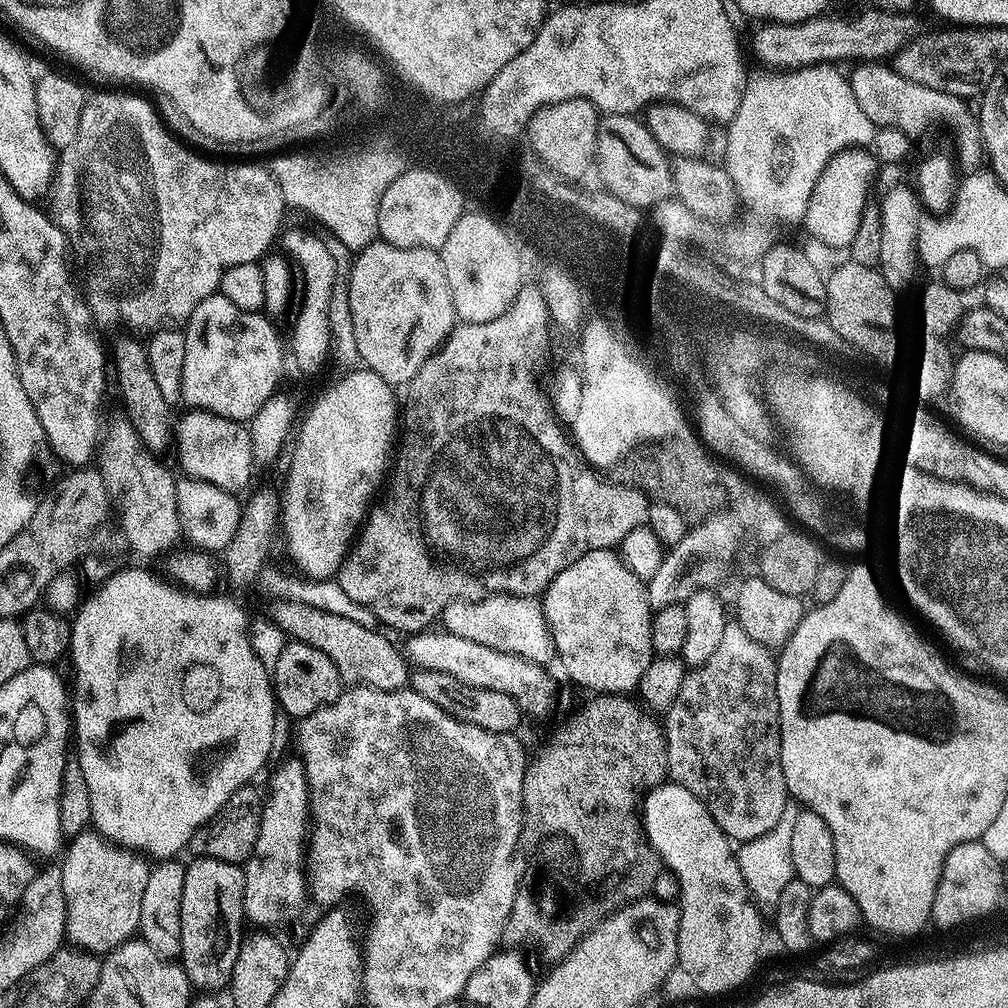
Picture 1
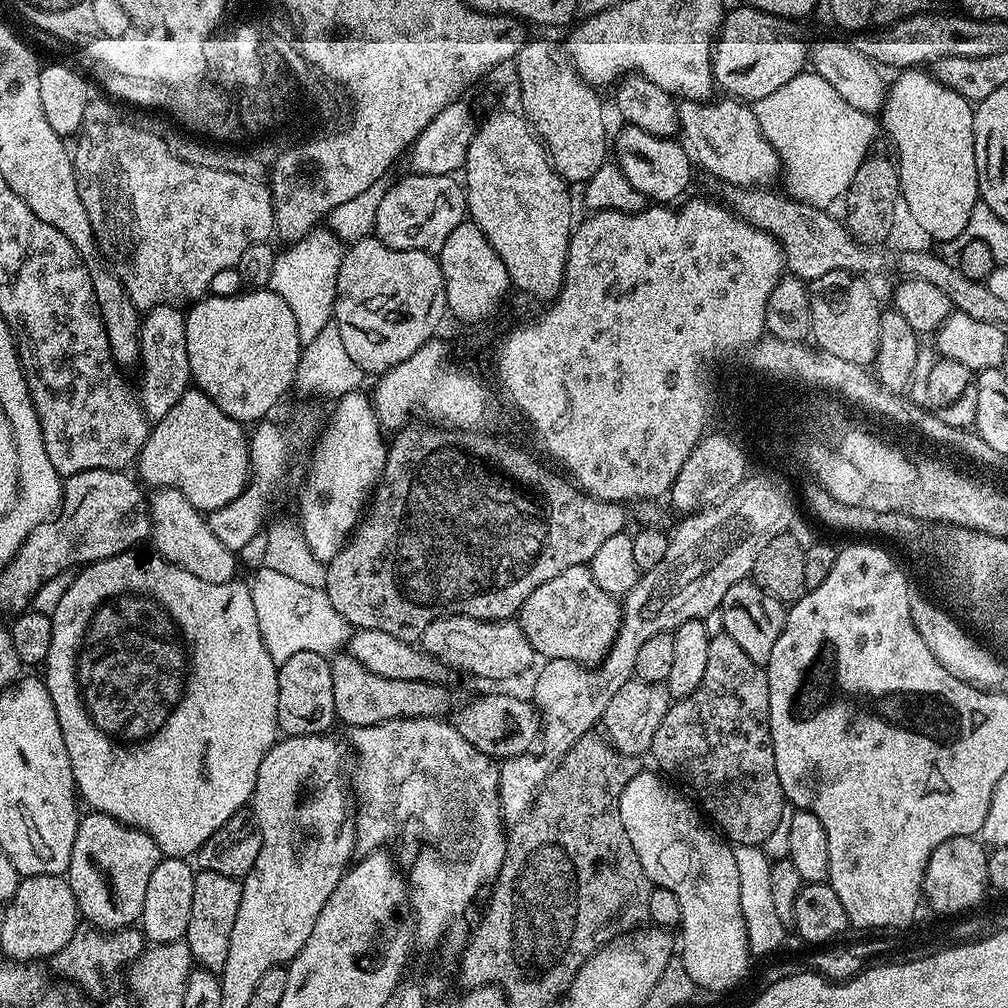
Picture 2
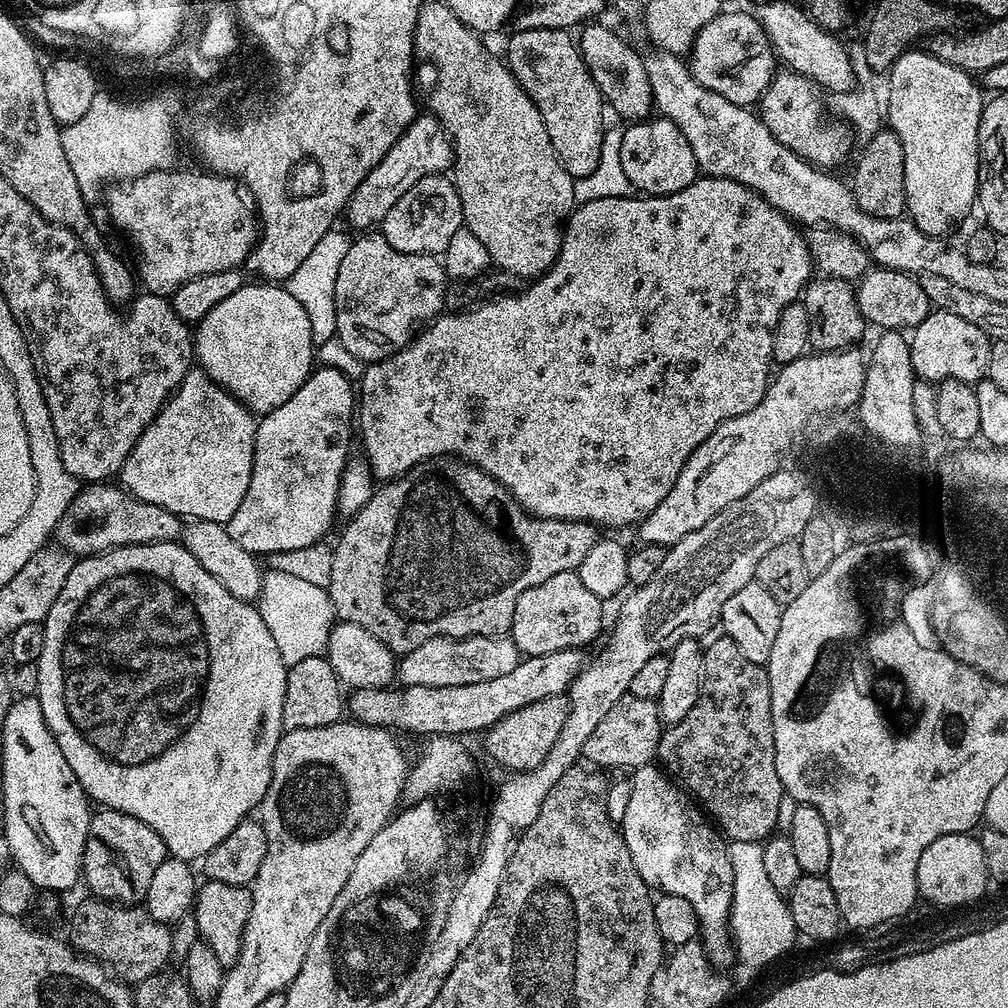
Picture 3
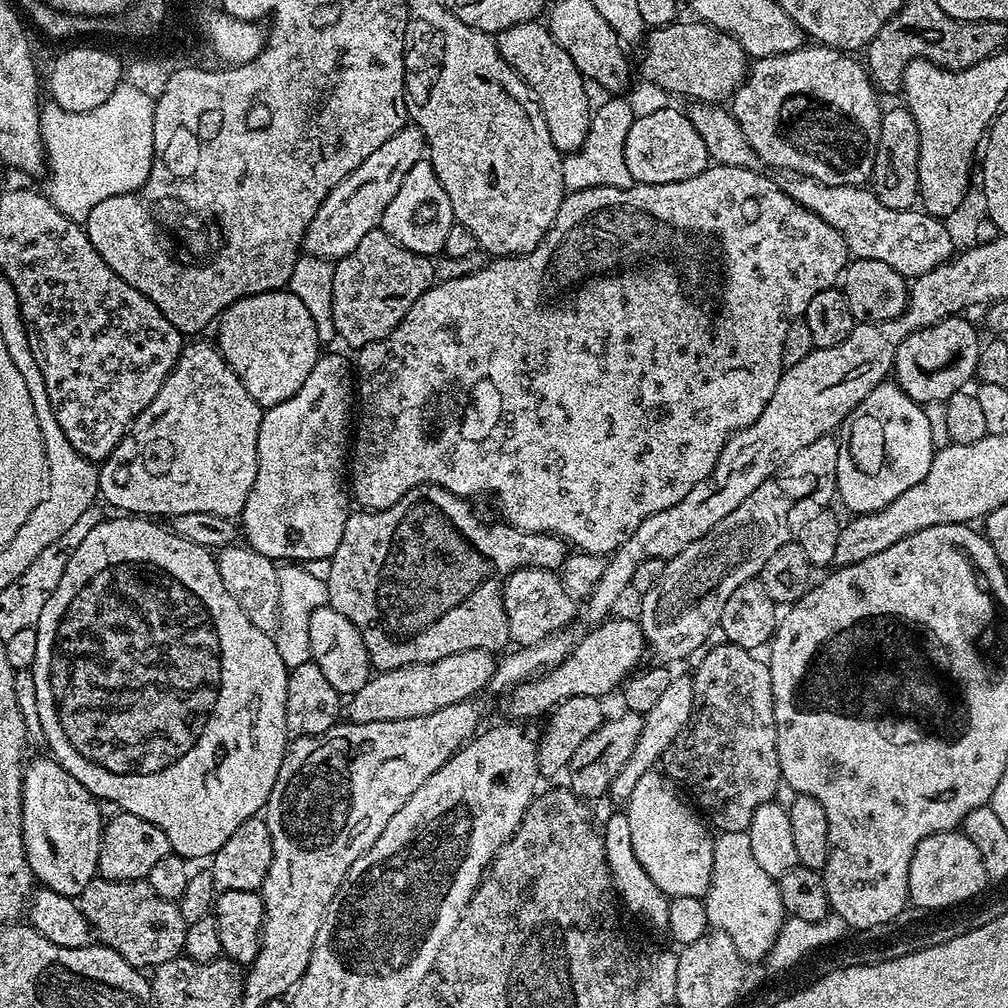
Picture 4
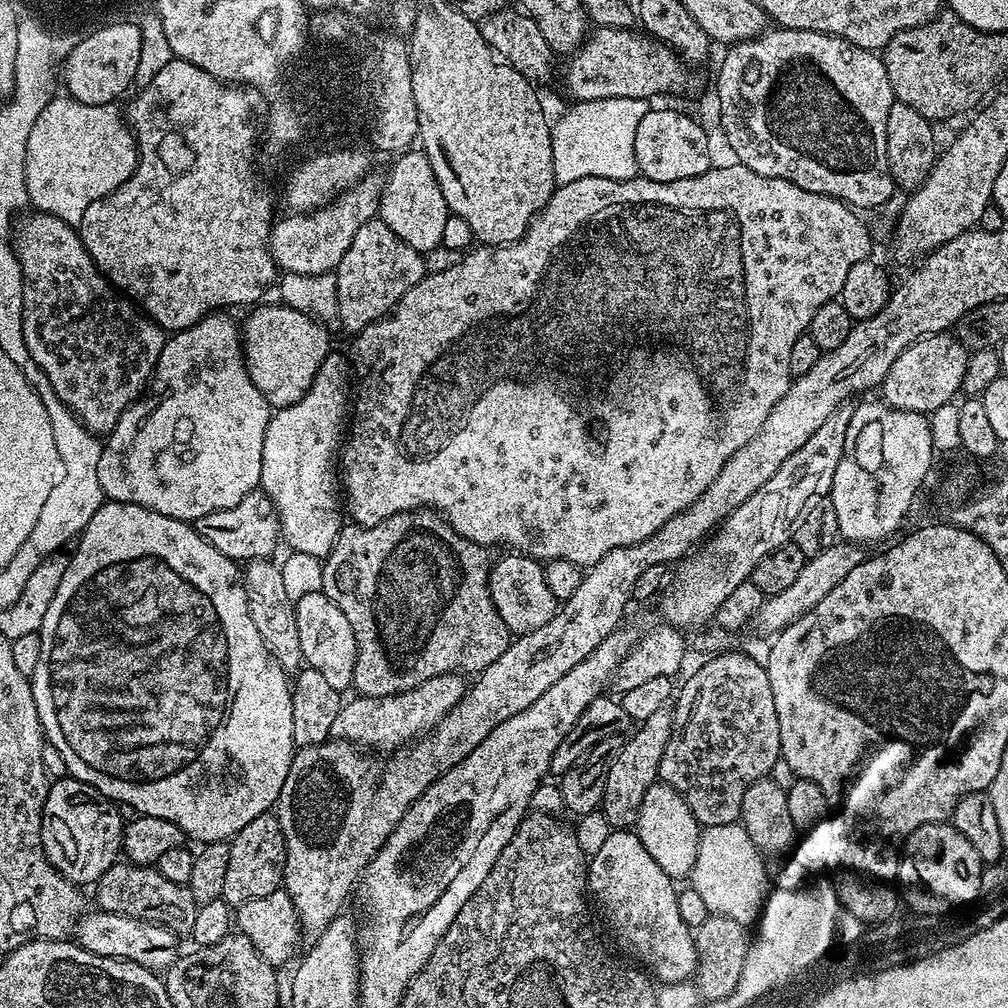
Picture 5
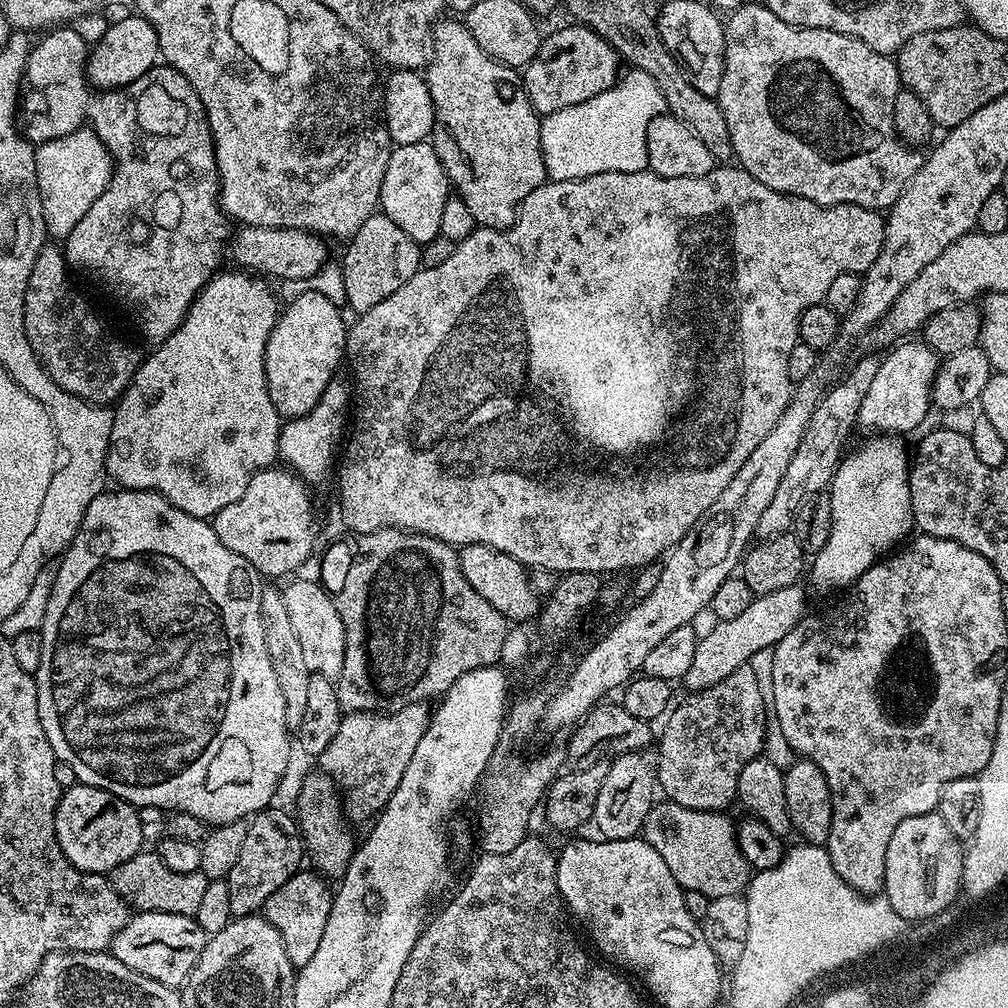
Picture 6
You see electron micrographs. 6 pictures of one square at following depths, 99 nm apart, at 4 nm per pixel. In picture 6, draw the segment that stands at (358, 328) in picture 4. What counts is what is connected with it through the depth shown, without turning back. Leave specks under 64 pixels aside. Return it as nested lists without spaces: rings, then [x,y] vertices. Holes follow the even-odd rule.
[[[373,214],[358,226],[358,230],[347,241],[342,259],[344,282],[346,284],[346,304],[359,314],[378,306],[382,298],[390,298],[402,282],[406,282],[421,269],[421,245],[413,242],[390,218],[383,214]]]

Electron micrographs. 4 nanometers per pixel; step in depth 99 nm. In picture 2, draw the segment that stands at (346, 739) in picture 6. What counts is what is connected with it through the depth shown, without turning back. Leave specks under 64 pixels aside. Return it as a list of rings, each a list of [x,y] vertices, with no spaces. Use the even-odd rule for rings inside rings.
[[[440,616],[426,626],[418,644],[429,656],[435,656],[449,669],[457,668],[460,672],[481,676],[484,680],[508,680],[526,671],[538,660],[536,651],[515,619],[479,620],[469,616]]]

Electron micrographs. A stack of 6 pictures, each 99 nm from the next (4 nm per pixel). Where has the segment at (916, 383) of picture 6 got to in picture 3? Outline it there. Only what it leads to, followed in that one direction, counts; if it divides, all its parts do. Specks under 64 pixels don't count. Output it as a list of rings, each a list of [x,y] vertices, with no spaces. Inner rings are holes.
[[[929,312],[925,320],[910,332],[910,362],[921,381],[958,379],[975,385],[988,375],[991,349],[992,341],[974,326],[974,322],[966,322],[966,318],[958,318],[958,314],[949,312]]]

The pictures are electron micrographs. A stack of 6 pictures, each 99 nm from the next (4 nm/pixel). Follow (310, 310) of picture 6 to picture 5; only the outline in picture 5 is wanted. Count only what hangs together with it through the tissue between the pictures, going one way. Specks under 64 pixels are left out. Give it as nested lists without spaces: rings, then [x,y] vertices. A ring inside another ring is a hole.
[[[282,302],[268,303],[253,307],[244,324],[242,320],[242,347],[250,382],[262,390],[262,398],[266,398],[268,405],[277,409],[294,406],[310,390],[330,351],[330,332],[313,316],[302,314],[302,310],[288,308]]]

